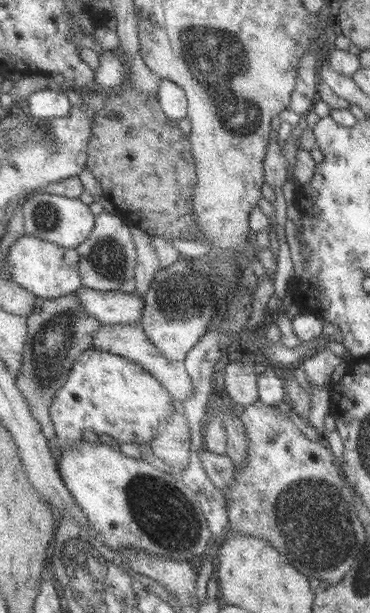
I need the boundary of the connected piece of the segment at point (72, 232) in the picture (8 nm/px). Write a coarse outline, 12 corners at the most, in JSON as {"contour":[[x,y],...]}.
{"contour":[[42,191],[22,205],[25,234],[79,248],[97,225],[90,205]]}

